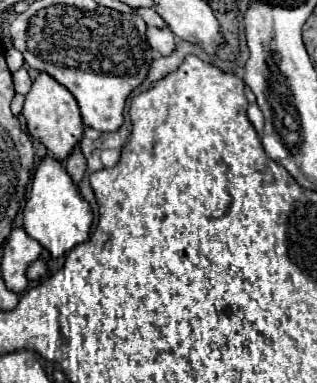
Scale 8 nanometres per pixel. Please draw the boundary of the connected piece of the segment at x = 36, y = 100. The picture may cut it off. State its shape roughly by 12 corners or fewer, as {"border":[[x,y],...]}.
{"border":[[39,72],[23,116],[33,138],[65,160],[83,138],[77,100]]}

